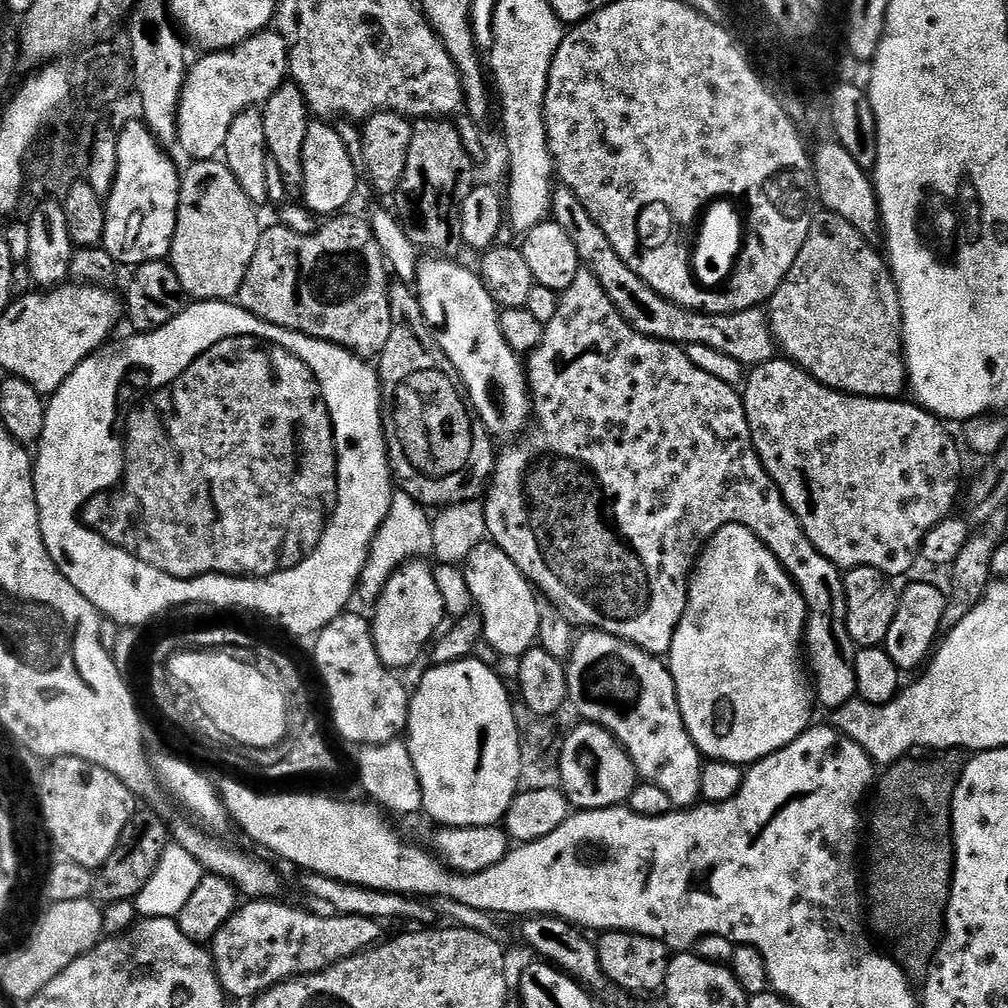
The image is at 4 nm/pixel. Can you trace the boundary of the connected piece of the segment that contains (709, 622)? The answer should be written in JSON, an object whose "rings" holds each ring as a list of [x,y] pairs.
{"rings":[[[726,524],[712,535],[712,539],[704,545],[692,569],[684,601],[684,612],[680,616],[680,624],[676,627],[670,650],[666,653],[666,663],[676,687],[676,701],[680,707],[684,725],[690,738],[698,746],[701,757],[708,760],[724,760],[727,764],[751,766],[757,760],[765,760],[770,754],[790,746],[790,742],[794,742],[794,738],[798,738],[813,723],[814,692],[802,667],[804,626],[807,622],[808,607],[800,596],[799,588],[792,583],[792,577],[784,571],[784,567],[776,561],[775,554],[749,528],[741,524]]]}

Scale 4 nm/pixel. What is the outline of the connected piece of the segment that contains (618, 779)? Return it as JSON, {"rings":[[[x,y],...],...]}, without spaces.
{"rings":[[[587,722],[577,725],[568,737],[563,737],[560,745],[560,788],[564,797],[576,810],[627,805],[638,783],[638,773],[627,750],[612,737],[608,729]]]}

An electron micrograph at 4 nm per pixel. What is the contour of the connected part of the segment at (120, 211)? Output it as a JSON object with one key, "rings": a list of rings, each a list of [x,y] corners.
{"rings":[[[139,119],[119,129],[116,141],[118,170],[104,204],[102,246],[120,266],[164,260],[171,251],[176,229],[181,173],[178,168],[176,172],[176,164],[168,157],[169,153]]]}

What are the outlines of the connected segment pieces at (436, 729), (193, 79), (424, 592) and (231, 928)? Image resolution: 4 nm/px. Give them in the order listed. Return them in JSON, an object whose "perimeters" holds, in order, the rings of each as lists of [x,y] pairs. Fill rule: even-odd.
{"perimeters":[[[[477,658],[459,660],[449,664],[438,664],[429,667],[429,672],[420,680],[416,692],[411,693],[408,701],[408,725],[406,727],[406,743],[410,750],[410,758],[414,762],[414,770],[418,774],[418,782],[422,788],[423,811],[428,812],[432,820],[437,820],[437,825],[446,828],[477,828],[487,824],[499,825],[503,821],[510,802],[514,799],[520,788],[520,730],[518,718],[512,714],[512,704],[508,701],[508,692],[500,681],[496,668],[491,664],[484,664]]],[[[265,30],[246,38],[238,46],[227,48],[221,52],[209,52],[199,57],[197,64],[193,63],[184,78],[184,89],[180,94],[180,108],[176,111],[176,130],[178,133],[178,148],[193,161],[215,160],[221,155],[224,147],[224,135],[234,122],[239,112],[247,112],[262,106],[289,79],[288,47],[281,38],[279,31]]],[[[417,558],[402,565],[386,582],[380,597],[374,602],[373,608],[376,609],[370,612],[372,637],[378,658],[393,670],[408,668],[423,652],[425,655],[426,649],[441,631],[440,623],[446,620],[442,594],[435,582],[433,569],[424,565],[424,562]]],[[[252,898],[241,903],[210,941],[216,977],[231,999],[251,1002],[282,982],[326,970],[385,939],[385,925],[379,920],[339,914],[319,916],[280,902],[276,898]]]]}

